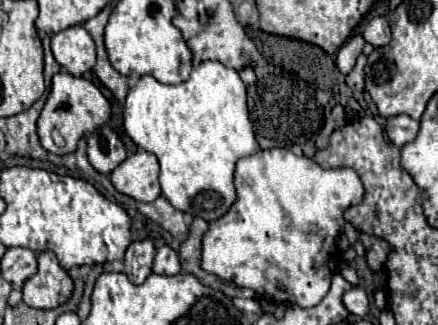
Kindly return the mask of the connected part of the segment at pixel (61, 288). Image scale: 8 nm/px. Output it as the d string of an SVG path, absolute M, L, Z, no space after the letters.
M52 251L38 257L38 273L24 283L24 301L34 309L56 309L64 305L74 291L74 283L60 267Z

